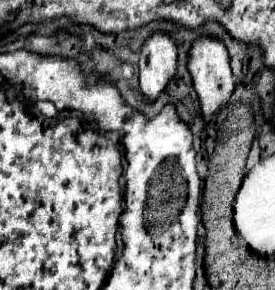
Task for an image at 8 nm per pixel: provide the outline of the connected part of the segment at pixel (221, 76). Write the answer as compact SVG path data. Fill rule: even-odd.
M198 36L192 42L192 48L188 50L188 70L194 80L194 88L196 88L196 94L200 100L200 108L202 108L202 116L206 120L212 120L212 116L228 104L230 94L234 90L234 76L230 70L230 58L228 58L226 46L214 36Z

